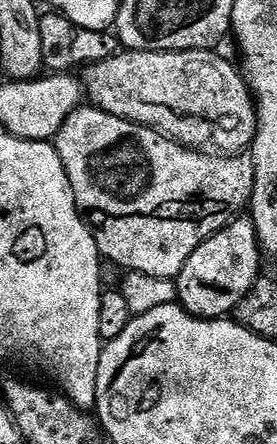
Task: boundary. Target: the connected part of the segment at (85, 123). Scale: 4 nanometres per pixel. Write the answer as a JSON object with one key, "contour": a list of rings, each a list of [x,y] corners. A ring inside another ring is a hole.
{"contour":[[[91,104],[80,105],[71,113],[53,145],[71,181],[75,202],[94,233],[100,255],[133,274],[178,278],[194,250],[238,219],[250,207],[255,192],[254,157],[216,156],[193,150],[151,126],[113,116]]]}

